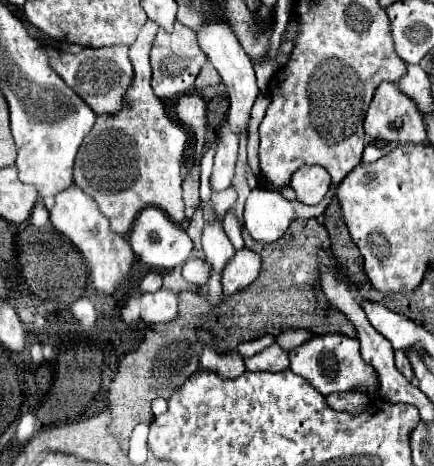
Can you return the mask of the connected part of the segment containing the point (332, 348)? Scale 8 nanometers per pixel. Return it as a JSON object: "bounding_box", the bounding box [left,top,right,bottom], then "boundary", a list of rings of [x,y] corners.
{"bounding_box":[288,334,380,398],"boundary":[[[320,334],[320,336],[312,336],[302,346],[290,350],[288,358],[290,358],[290,370],[294,374],[306,378],[324,396],[334,394],[334,392],[348,392],[348,390],[366,388],[370,398],[378,398],[378,392],[380,392],[378,374],[360,356],[360,344],[358,344],[356,338],[344,336],[344,334]]]}

